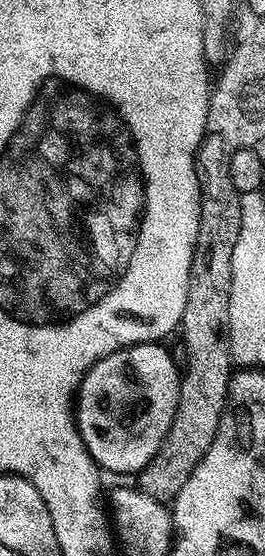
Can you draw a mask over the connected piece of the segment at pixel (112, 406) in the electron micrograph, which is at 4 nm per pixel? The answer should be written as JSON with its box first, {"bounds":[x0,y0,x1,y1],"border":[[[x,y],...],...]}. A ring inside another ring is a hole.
{"bounds":[77,342,181,475],"border":[[[159,342],[126,346],[105,356],[88,370],[77,391],[77,425],[96,466],[138,475],[145,464],[153,460],[173,424],[173,412],[177,412],[180,377],[181,367],[173,362],[170,349]]]}

